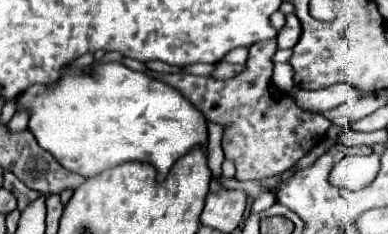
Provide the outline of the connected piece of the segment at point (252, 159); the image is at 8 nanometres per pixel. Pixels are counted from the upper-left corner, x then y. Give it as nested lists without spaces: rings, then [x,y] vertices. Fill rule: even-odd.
[[[276,37],[254,43],[250,47],[250,57],[248,57],[246,69],[242,73],[238,73],[236,77],[226,79],[226,81],[218,81],[218,79],[212,79],[212,77],[188,75],[188,73],[182,73],[182,71],[178,71],[178,73],[158,73],[158,71],[150,71],[150,69],[146,71],[146,75],[154,77],[154,79],[160,79],[160,81],[172,85],[174,89],[178,89],[182,95],[186,95],[188,101],[192,101],[202,113],[206,113],[208,121],[218,123],[218,125],[224,127],[222,149],[224,149],[226,159],[234,161],[234,165],[236,165],[236,175],[234,177],[238,181],[262,181],[266,177],[280,175],[282,171],[290,169],[296,161],[300,161],[316,143],[320,143],[326,137],[328,129],[332,127],[332,123],[324,115],[302,111],[292,101],[292,97],[288,97],[286,93],[282,93],[274,87],[274,83],[272,83],[274,63],[270,61],[274,51],[276,51]]]

